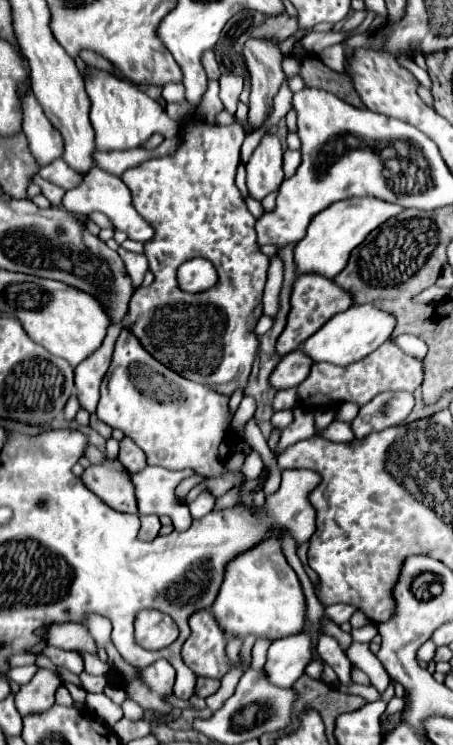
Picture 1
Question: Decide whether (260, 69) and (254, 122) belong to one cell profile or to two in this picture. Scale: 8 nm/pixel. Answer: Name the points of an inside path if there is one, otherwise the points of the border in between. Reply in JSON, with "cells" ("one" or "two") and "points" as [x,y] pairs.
{"cells":"one","points":[[263,91]]}

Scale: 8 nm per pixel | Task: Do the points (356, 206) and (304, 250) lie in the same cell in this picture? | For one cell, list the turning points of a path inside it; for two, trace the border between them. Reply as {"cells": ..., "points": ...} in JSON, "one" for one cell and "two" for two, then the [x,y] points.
{"cells":"one","points":[[337,235]]}

